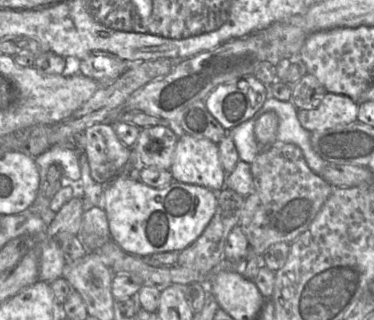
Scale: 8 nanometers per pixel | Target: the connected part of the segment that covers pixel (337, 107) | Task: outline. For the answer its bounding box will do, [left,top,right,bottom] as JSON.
[297,92,358,132]

